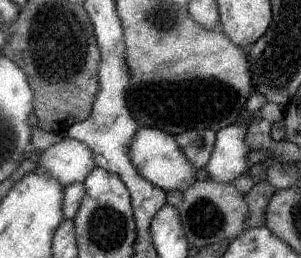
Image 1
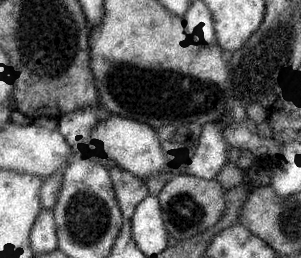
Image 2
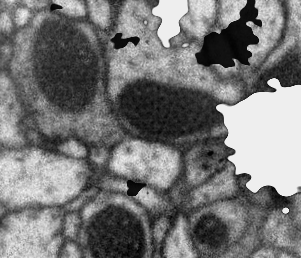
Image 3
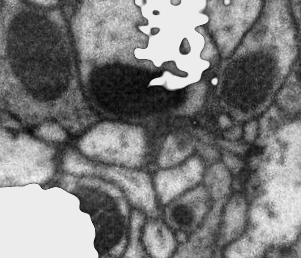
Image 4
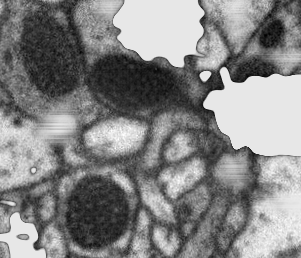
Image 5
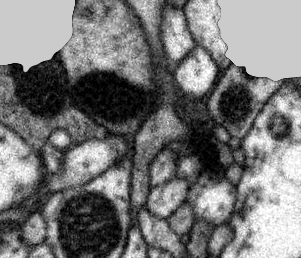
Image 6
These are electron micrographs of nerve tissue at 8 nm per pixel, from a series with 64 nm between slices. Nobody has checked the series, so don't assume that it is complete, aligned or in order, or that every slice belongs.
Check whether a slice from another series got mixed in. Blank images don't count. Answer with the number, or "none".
none

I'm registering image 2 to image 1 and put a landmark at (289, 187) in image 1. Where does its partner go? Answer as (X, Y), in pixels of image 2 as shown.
(272, 185)

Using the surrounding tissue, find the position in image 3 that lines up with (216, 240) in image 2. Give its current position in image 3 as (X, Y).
(247, 256)

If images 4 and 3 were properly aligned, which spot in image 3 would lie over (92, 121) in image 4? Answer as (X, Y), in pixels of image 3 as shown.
(116, 137)

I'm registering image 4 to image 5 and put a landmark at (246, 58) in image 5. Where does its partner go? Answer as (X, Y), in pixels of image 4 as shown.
(235, 63)

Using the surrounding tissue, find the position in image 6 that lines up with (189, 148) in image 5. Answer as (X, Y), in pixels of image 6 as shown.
(179, 162)

